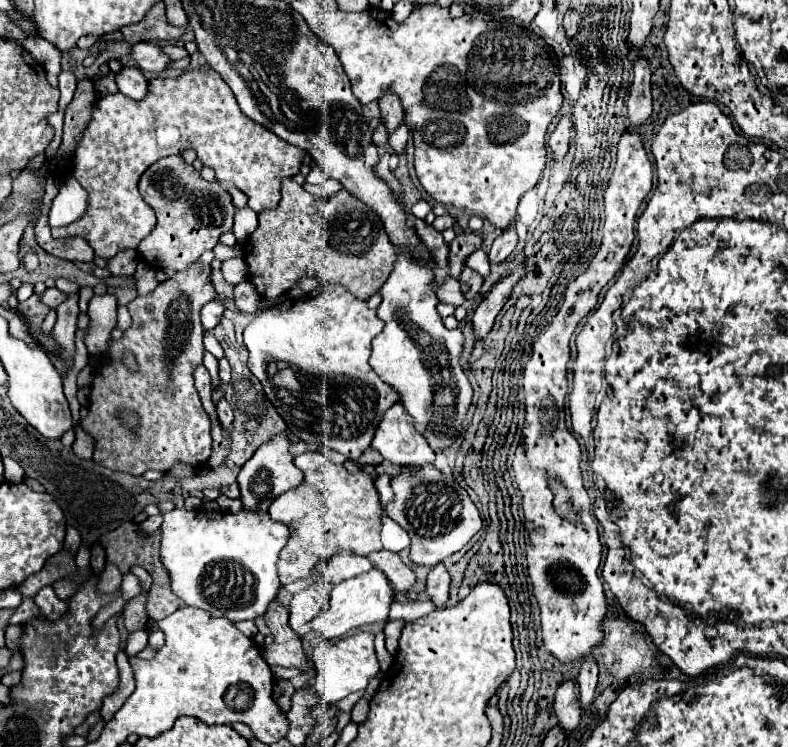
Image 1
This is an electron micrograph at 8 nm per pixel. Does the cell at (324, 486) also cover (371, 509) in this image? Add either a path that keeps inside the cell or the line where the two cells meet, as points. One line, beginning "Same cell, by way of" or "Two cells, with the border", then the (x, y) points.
Same cell, by way of (347, 493)

